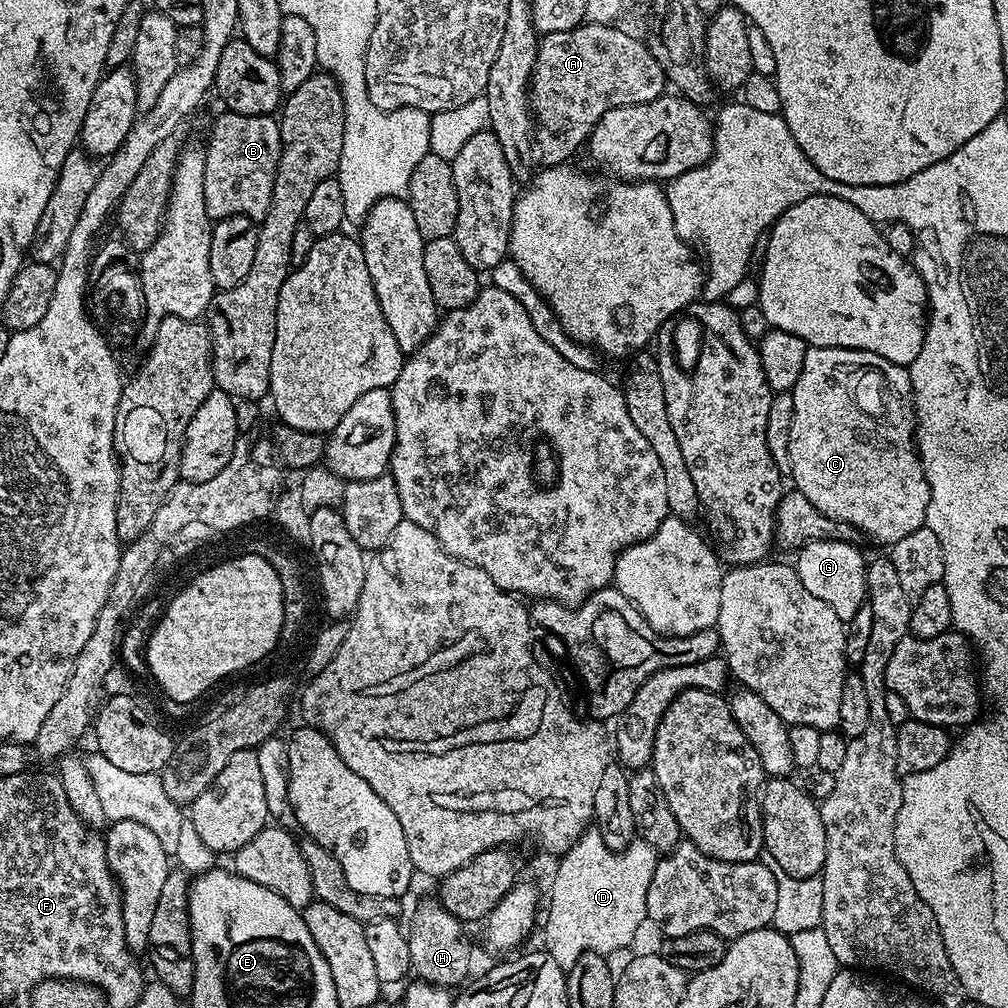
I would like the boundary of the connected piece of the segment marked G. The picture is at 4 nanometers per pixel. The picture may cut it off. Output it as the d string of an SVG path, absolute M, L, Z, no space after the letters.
M815 540L799 549L797 556L800 557L794 560L802 586L806 586L814 598L826 602L826 606L830 606L830 610L834 610L834 614L838 614L838 618L845 622L858 614L868 598L868 570L860 550L857 545L841 540Z

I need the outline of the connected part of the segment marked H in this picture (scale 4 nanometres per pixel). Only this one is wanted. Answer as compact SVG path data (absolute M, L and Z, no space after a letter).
M439 899L422 901L416 908L416 929L411 929L408 935L412 972L428 984L449 990L455 989L455 984L463 985L469 979L468 971L472 968L472 948L464 937L464 928L462 921L450 914Z

